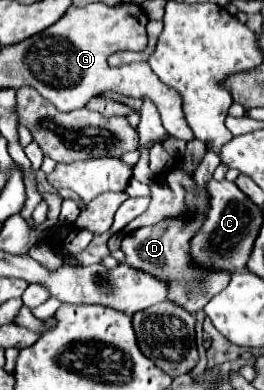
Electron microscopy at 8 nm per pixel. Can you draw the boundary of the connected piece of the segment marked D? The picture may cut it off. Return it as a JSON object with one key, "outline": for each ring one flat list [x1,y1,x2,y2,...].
{"outline":[[192,216,172,218,166,222,160,222,156,226,138,228,122,238,122,250,126,254,126,262,138,270,152,272,154,276,160,276,164,280,170,280,170,300,182,308,186,308,190,314,196,314,202,310,214,294,224,290,230,282,228,272,206,272,198,268,190,268,190,256,188,256,188,242,194,236,194,232,202,226,204,220,192,220]]}

